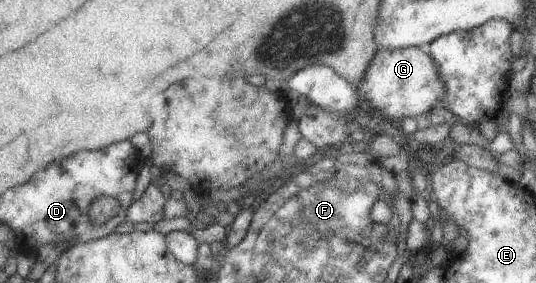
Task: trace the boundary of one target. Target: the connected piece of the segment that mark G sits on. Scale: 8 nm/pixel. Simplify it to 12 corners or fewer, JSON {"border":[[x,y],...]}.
{"border":[[417,46],[376,50],[356,83],[390,120],[436,109],[444,85]]}

